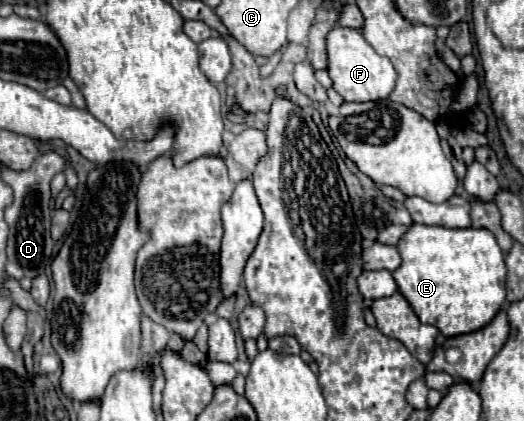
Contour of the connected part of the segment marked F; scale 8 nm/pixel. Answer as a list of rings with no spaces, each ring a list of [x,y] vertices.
[[[334,26],[326,36],[328,48],[328,74],[334,82],[334,90],[346,102],[370,102],[384,100],[396,86],[396,70],[386,56],[380,56],[362,36],[360,30]]]

